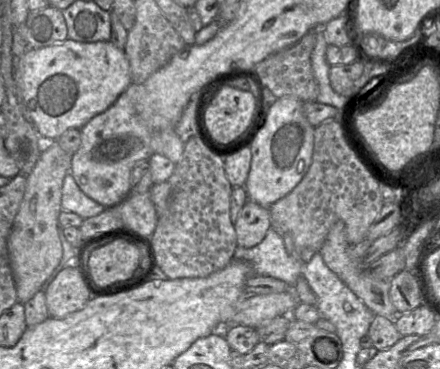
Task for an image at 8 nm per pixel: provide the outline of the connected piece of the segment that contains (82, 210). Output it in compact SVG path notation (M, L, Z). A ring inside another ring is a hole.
M70 172L63 181L61 206L62 210L74 212L83 219L96 216L106 209L80 189Z

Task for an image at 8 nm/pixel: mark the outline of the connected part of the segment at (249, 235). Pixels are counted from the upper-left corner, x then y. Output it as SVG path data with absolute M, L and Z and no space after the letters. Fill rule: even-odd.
M248 200L239 212L234 227L238 246L253 248L265 238L272 227L269 208Z

